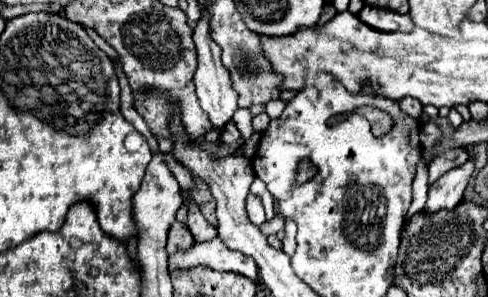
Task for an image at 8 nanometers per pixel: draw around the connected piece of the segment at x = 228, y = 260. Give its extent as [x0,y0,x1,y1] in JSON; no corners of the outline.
[168,238,258,280]

